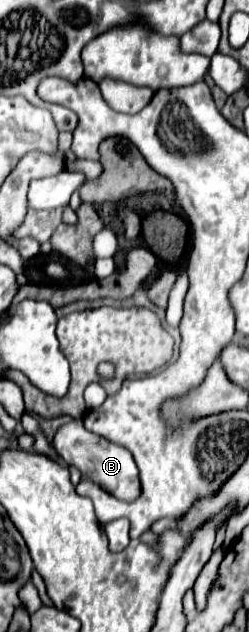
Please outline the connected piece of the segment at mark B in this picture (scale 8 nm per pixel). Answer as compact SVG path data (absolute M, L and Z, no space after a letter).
M71 420L69 424L61 426L55 434L53 448L59 454L59 458L81 472L81 478L87 478L91 482L97 482L103 490L107 490L111 496L123 502L133 502L141 494L141 482L139 482L139 470L125 446L115 444L99 434L91 434L85 430L81 420Z

